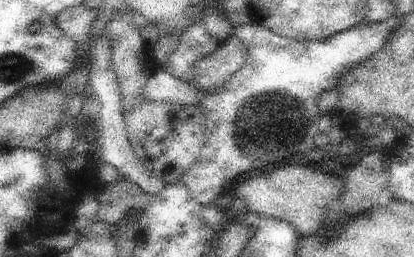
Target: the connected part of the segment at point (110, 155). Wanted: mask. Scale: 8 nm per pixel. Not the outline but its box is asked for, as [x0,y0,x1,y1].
[89,26,165,198]

